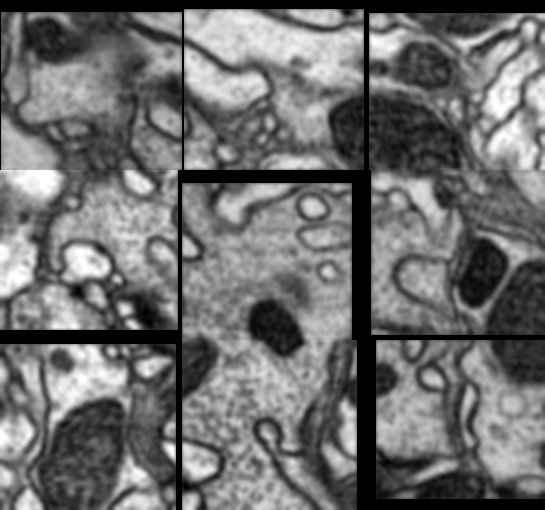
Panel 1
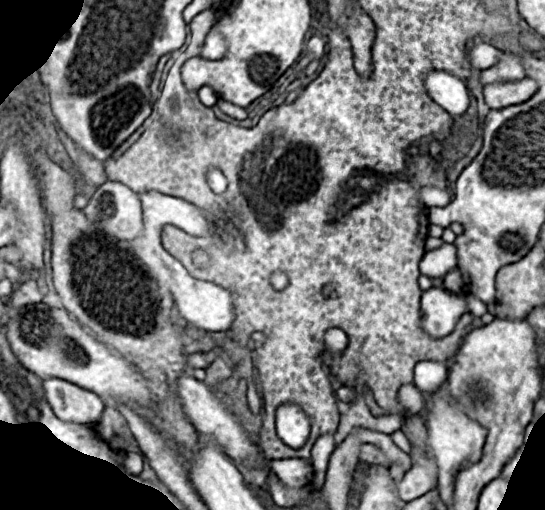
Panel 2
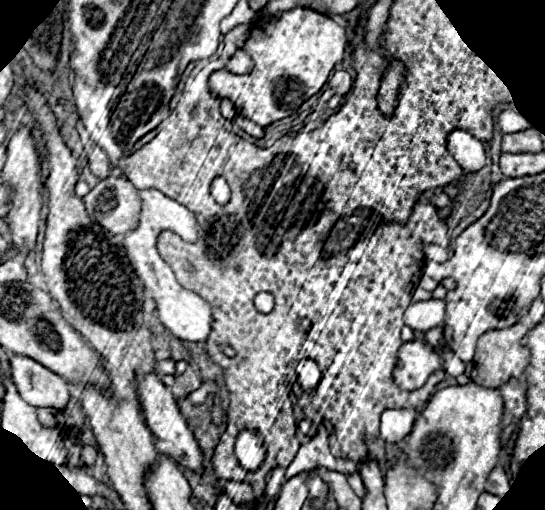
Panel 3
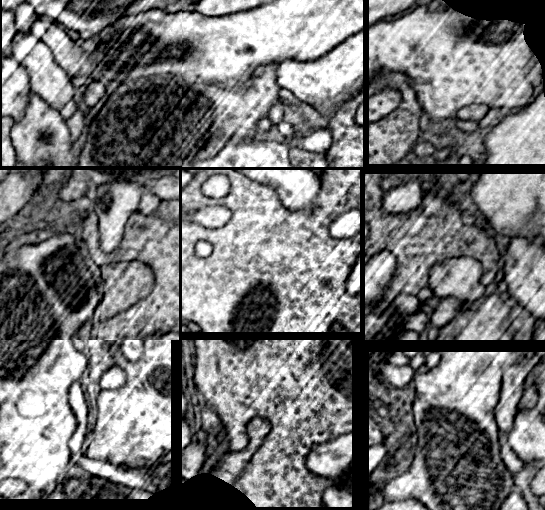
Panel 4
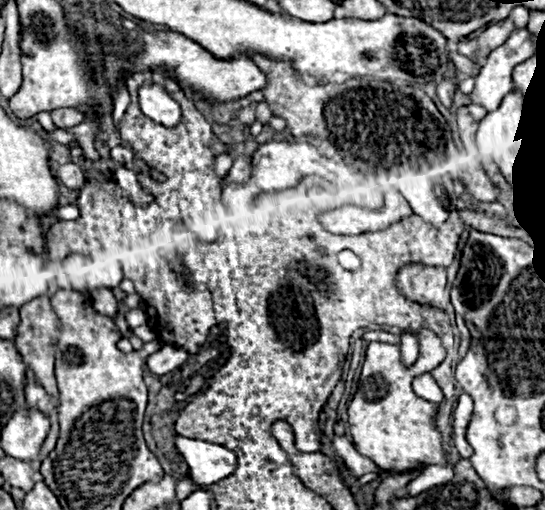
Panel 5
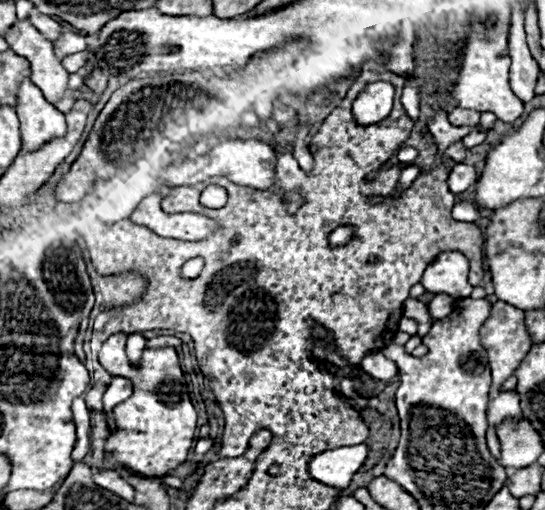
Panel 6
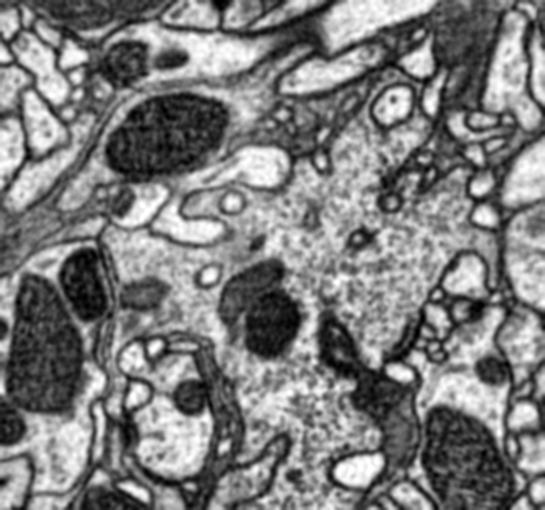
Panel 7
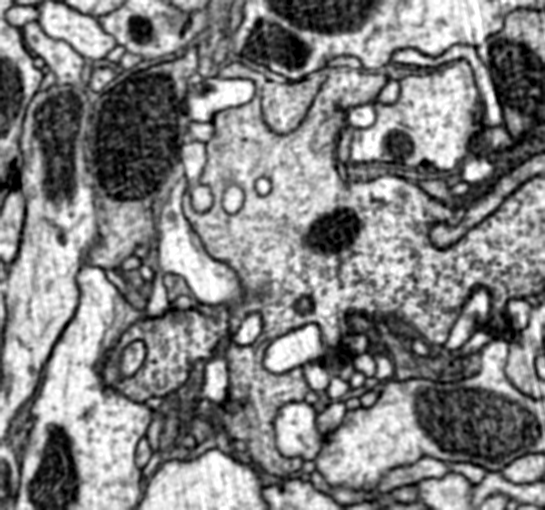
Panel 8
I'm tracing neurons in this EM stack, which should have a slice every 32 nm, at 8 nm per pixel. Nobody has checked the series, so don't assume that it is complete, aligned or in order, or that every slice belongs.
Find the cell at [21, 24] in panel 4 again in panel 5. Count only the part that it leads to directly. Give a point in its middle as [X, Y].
[519, 15]

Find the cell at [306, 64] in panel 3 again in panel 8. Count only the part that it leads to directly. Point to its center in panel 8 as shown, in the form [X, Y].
[437, 114]

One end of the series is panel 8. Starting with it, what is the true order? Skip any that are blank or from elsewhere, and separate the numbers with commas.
8, 4, 1, 5, 6, 7, 2, 3

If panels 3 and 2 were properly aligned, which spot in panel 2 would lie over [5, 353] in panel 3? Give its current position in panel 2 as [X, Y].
[33, 377]

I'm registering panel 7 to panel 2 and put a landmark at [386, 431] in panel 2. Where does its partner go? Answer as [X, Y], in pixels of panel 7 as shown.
[478, 145]

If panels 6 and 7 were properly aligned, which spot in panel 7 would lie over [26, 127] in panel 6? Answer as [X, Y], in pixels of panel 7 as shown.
[32, 139]

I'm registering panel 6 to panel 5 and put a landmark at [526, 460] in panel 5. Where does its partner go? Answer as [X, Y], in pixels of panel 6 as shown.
[18, 465]

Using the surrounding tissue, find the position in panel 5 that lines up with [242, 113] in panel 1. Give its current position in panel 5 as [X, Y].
[234, 106]

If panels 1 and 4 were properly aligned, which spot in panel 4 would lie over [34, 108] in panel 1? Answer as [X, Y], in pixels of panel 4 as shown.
[516, 90]

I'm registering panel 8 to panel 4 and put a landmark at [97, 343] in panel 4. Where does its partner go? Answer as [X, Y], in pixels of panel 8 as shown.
[354, 81]

